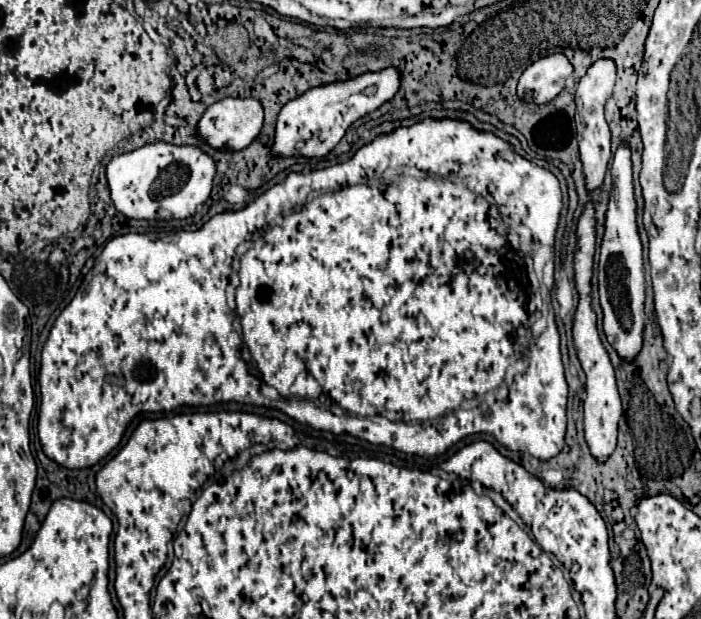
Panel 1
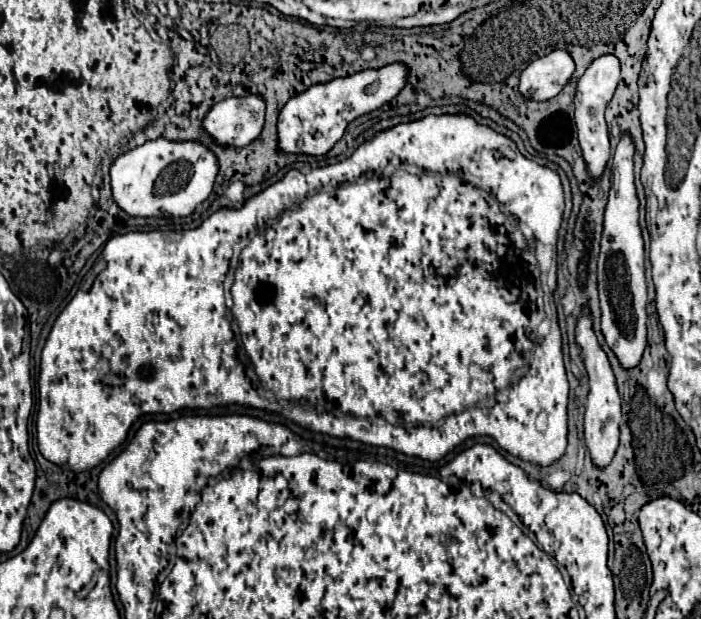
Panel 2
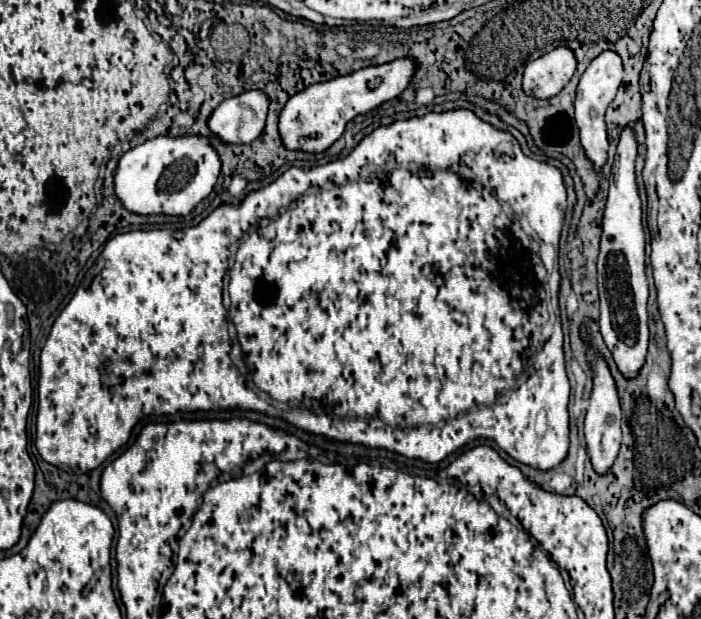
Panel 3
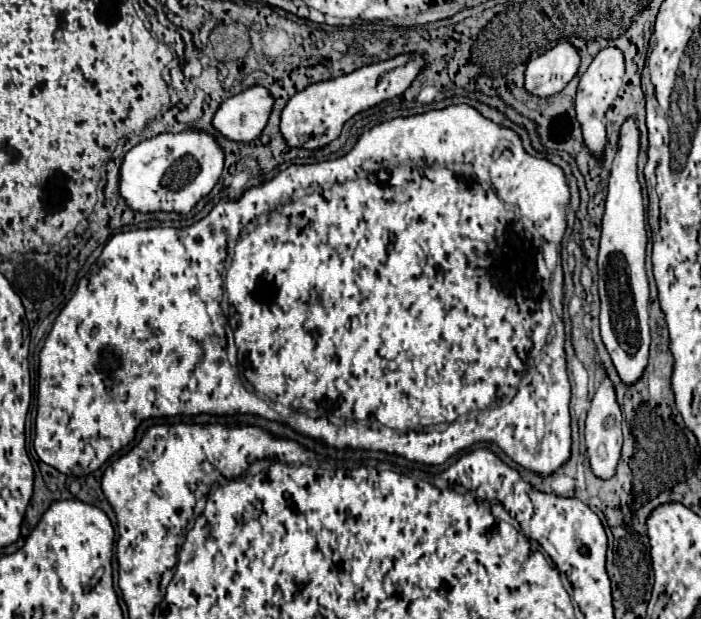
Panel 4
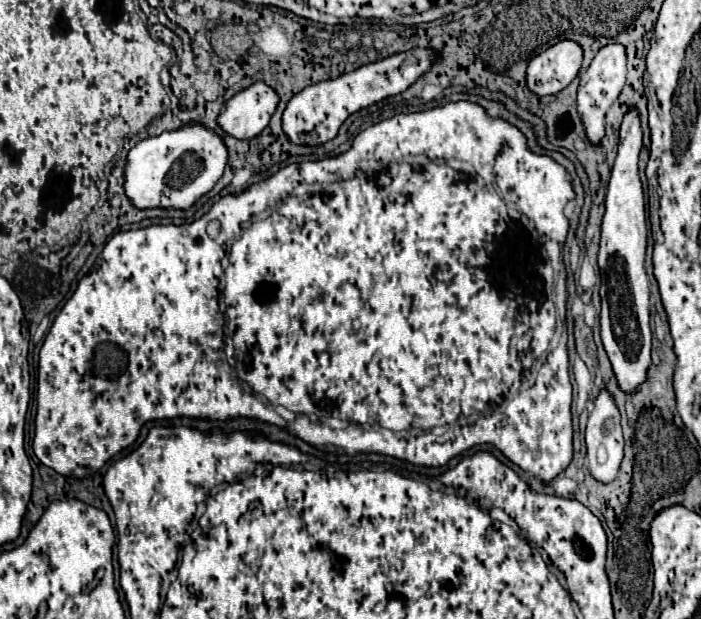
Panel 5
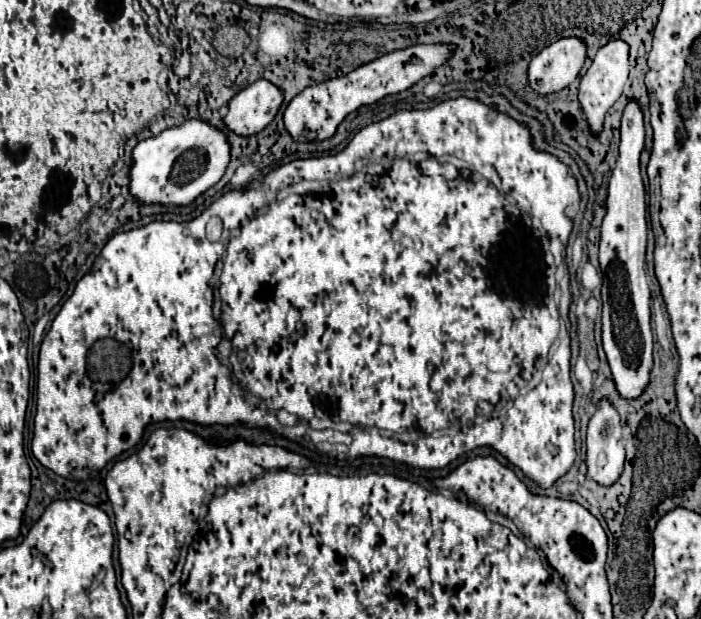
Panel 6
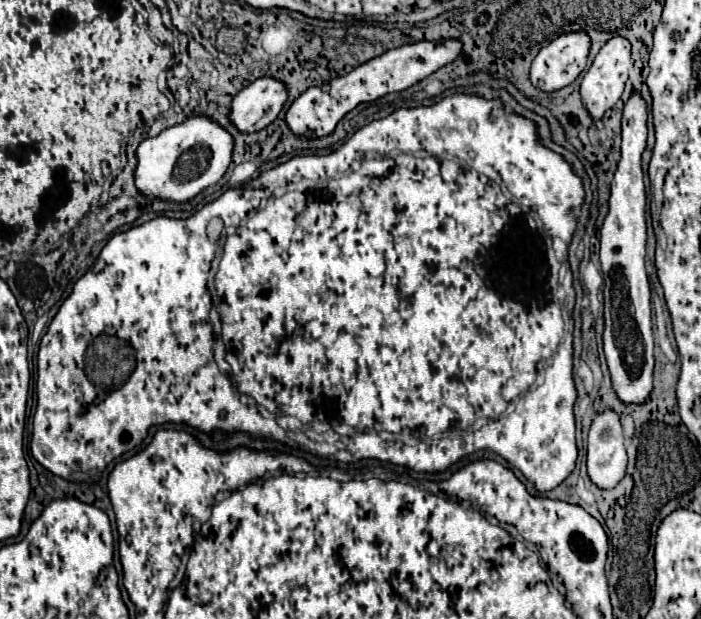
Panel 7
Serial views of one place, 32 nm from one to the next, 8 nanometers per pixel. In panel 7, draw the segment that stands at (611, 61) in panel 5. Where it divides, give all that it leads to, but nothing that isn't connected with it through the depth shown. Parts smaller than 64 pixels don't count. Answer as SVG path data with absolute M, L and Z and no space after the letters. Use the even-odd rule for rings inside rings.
M614 36L612 40L608 40L600 52L596 54L592 66L588 68L588 72L584 74L582 78L582 84L580 84L580 98L582 98L582 104L584 108L588 110L590 118L600 124L602 122L602 116L608 108L612 108L620 96L622 96L622 90L624 90L624 84L628 80L628 70L632 66L632 60L630 60L630 44L628 40L624 40L622 36Z

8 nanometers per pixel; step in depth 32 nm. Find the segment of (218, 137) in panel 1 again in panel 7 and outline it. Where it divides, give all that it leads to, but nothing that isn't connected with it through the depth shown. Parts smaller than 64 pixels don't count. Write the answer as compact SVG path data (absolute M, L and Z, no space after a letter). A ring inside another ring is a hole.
M258 78L240 90L230 106L230 122L244 134L260 132L280 114L286 102L284 84L272 78Z

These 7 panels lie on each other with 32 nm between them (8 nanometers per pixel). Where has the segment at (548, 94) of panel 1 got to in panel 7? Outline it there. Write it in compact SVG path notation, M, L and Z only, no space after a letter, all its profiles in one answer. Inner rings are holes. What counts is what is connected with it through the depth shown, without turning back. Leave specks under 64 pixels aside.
M572 32L558 36L552 44L544 46L532 60L530 82L542 92L554 92L572 84L586 66L588 36L584 32Z

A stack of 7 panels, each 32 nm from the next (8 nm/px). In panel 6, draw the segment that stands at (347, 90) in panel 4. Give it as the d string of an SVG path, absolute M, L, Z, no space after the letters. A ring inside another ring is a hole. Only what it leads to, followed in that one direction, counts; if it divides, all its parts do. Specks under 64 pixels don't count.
M418 44L418 46L410 46L406 50L390 52L388 56L376 58L374 62L362 64L360 68L352 70L350 74L308 86L288 104L288 108L284 112L284 128L292 136L294 142L328 140L336 134L336 128L350 112L358 110L360 106L374 104L374 102L382 100L384 96L404 92L406 88L416 84L420 78L432 74L434 68L444 64L448 60L446 54L450 54L452 50L454 48L446 46L446 44L436 44L436 46Z

